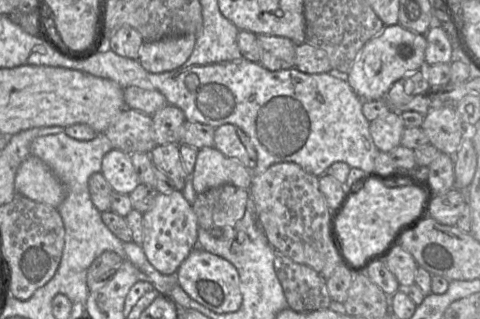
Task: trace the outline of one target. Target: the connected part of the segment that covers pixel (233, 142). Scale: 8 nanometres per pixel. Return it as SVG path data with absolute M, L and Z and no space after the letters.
M224 124L215 128L214 148L239 161L250 171L257 165L257 153L250 138L235 125Z

